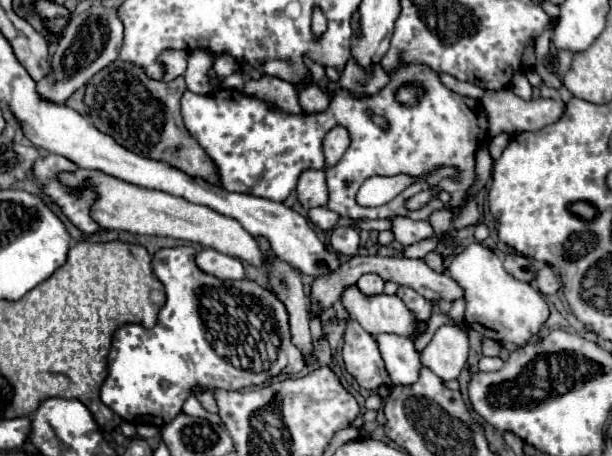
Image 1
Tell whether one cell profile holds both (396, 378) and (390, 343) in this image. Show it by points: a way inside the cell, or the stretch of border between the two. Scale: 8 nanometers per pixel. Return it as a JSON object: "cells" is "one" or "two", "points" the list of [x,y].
{"cells":"one","points":[[398,366]]}

